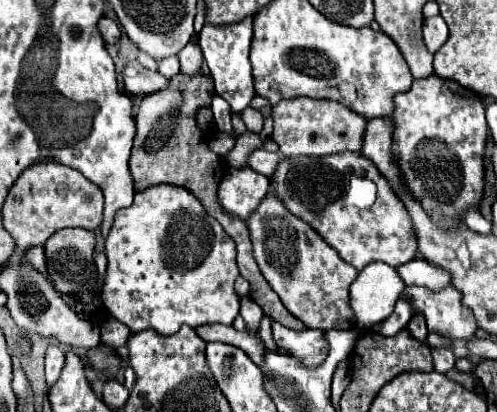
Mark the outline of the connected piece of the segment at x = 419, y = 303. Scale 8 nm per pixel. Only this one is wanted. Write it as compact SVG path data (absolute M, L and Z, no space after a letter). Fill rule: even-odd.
M452 285L446 287L444 291L428 291L426 287L406 287L404 297L408 297L416 309L416 313L422 313L426 317L428 331L436 331L448 339L472 339L474 333L478 331L478 323L474 313L460 303L462 295L456 291Z

